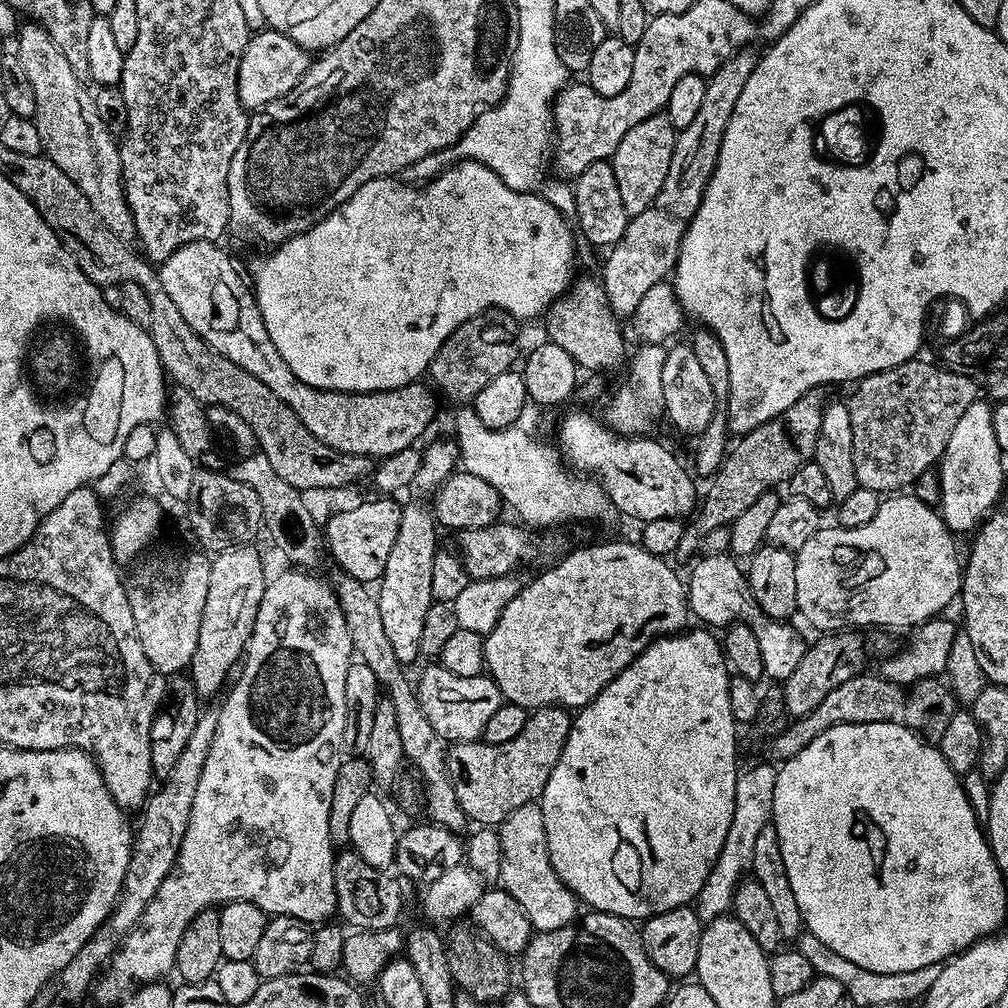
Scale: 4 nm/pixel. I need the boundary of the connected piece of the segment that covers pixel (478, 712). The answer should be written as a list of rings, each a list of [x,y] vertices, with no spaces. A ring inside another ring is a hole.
[[[432,662],[418,680],[418,695],[422,714],[434,726],[436,733],[446,742],[476,742],[483,737],[486,722],[494,718],[494,710],[502,702],[498,686],[491,676],[485,674],[474,678],[458,678],[450,674],[439,662]]]

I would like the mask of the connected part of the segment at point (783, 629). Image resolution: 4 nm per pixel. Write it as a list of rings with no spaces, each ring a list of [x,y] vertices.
[[[709,552],[701,555],[691,565],[692,573],[686,576],[688,611],[695,619],[697,616],[701,620],[697,620],[701,625],[712,630],[717,630],[716,628],[724,630],[733,624],[750,626],[750,630],[754,630],[754,638],[758,638],[758,646],[762,649],[764,675],[771,678],[776,672],[776,659],[780,656],[780,648],[800,650],[805,647],[806,641],[796,636],[795,630],[790,626],[791,623],[776,620],[763,612],[750,590],[745,569],[741,565],[739,568],[735,563],[739,564],[731,555]]]

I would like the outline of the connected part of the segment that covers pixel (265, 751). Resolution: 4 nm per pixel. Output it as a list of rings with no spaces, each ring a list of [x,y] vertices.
[[[287,570],[281,576],[267,581],[262,606],[258,606],[258,618],[254,622],[252,637],[248,639],[247,649],[242,657],[242,667],[231,685],[230,691],[223,697],[224,705],[218,708],[218,726],[216,737],[210,746],[210,754],[206,754],[206,766],[202,766],[202,778],[198,781],[198,790],[194,793],[194,806],[190,810],[190,822],[186,826],[186,834],[182,838],[182,846],[178,850],[178,858],[174,858],[174,866],[166,878],[162,878],[162,886],[158,886],[158,894],[150,898],[142,918],[124,936],[120,947],[116,949],[112,959],[108,961],[103,972],[94,984],[94,997],[100,1004],[119,1005],[129,992],[142,984],[150,984],[164,978],[176,967],[176,951],[182,938],[182,930],[194,922],[194,918],[202,910],[223,905],[230,900],[249,900],[254,902],[269,917],[289,916],[309,922],[328,922],[337,915],[336,887],[334,886],[334,845],[330,838],[330,798],[334,778],[340,769],[342,745],[344,743],[344,727],[346,726],[346,670],[354,663],[354,653],[350,634],[346,630],[346,618],[342,614],[342,606],[336,597],[336,589],[327,579],[319,580],[319,575],[308,570]]]

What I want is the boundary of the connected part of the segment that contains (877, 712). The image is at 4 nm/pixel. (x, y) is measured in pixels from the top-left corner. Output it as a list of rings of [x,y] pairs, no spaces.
[[[861,674],[850,678],[850,682],[842,682],[842,686],[830,690],[830,694],[826,694],[826,698],[822,698],[822,702],[818,702],[818,706],[814,706],[814,710],[810,710],[810,714],[795,717],[787,728],[780,731],[777,736],[771,737],[773,756],[771,759],[783,762],[794,758],[794,754],[798,754],[798,750],[806,750],[806,746],[810,746],[810,742],[814,742],[814,738],[818,738],[818,734],[822,734],[834,726],[895,721],[904,711],[905,689],[892,680],[887,680],[881,674],[868,675]]]

